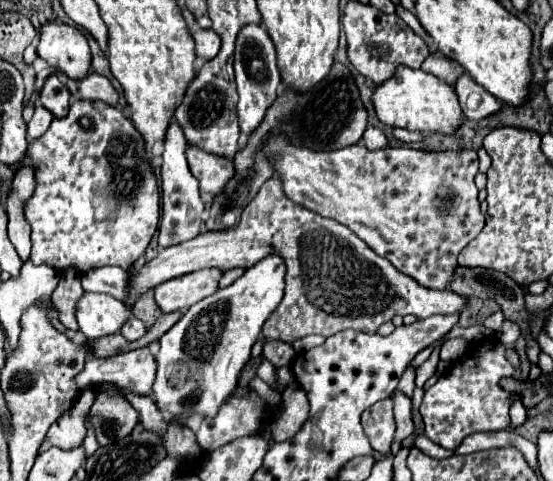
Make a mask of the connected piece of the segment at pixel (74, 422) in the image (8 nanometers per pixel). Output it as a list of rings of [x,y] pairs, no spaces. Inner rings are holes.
[[[91,388],[83,390],[83,394],[81,394],[79,402],[73,406],[73,410],[63,414],[63,418],[59,418],[59,422],[53,422],[53,426],[47,432],[39,452],[49,450],[51,446],[59,446],[59,448],[65,448],[65,450],[81,446],[81,442],[85,438],[83,418],[89,414],[93,400],[95,400],[95,392]]]

